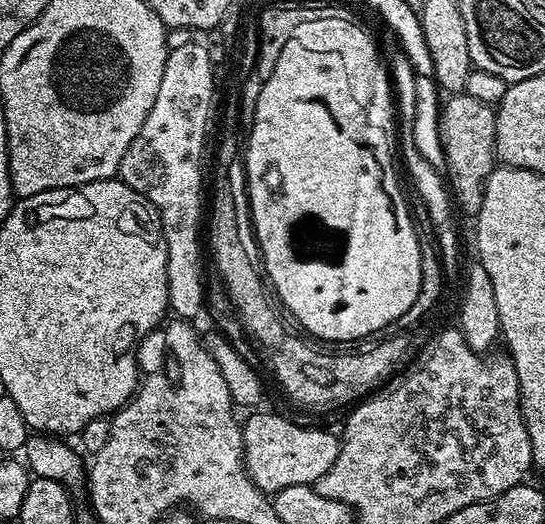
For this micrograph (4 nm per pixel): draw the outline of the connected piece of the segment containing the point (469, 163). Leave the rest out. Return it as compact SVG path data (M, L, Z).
M453 94L440 107L440 135L446 156L446 185L455 205L464 214L479 214L484 199L484 185L490 172L497 165L496 111L491 106L474 100L474 96Z

